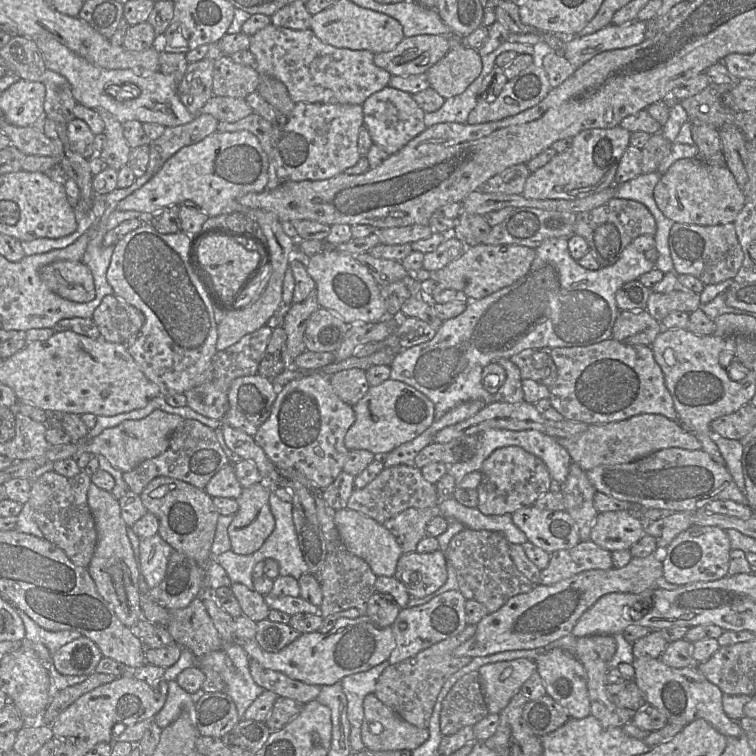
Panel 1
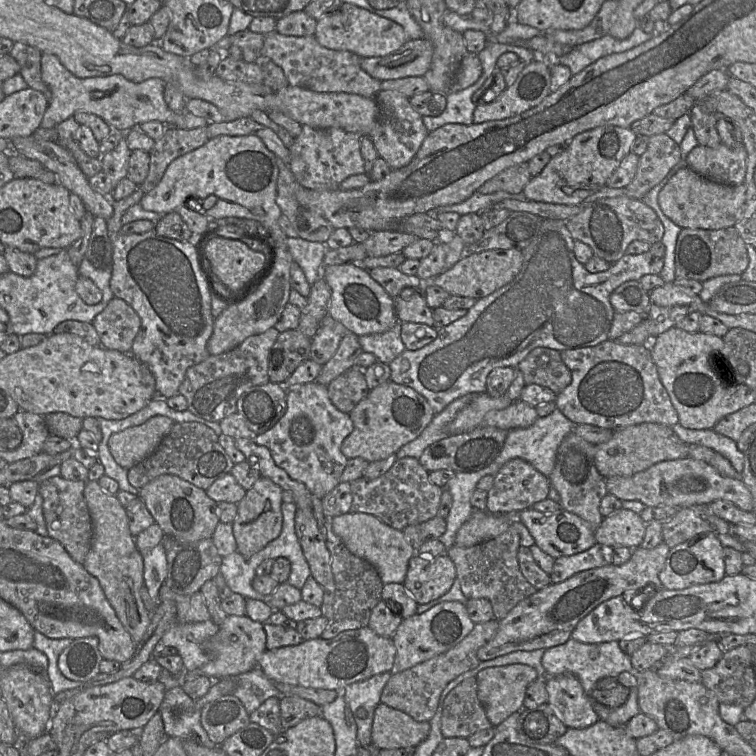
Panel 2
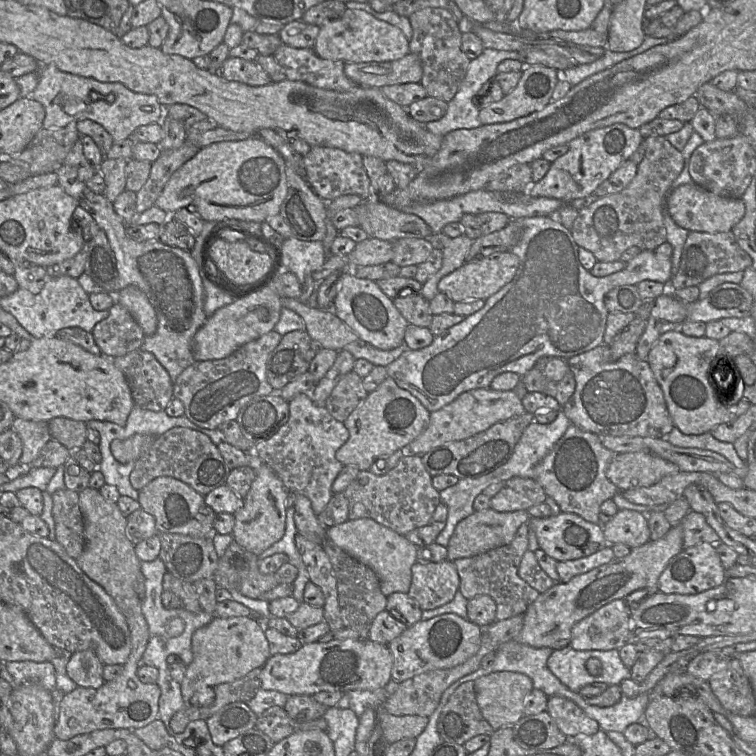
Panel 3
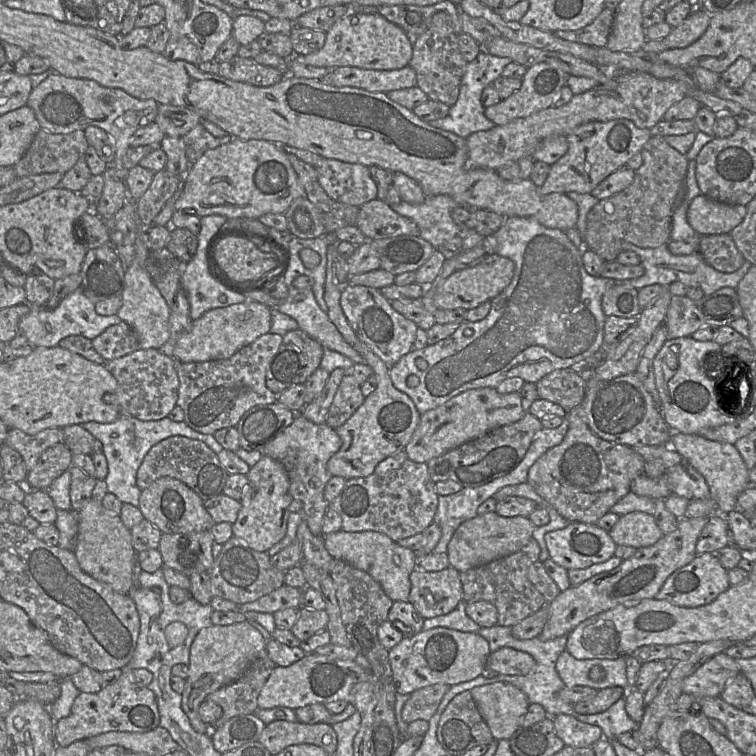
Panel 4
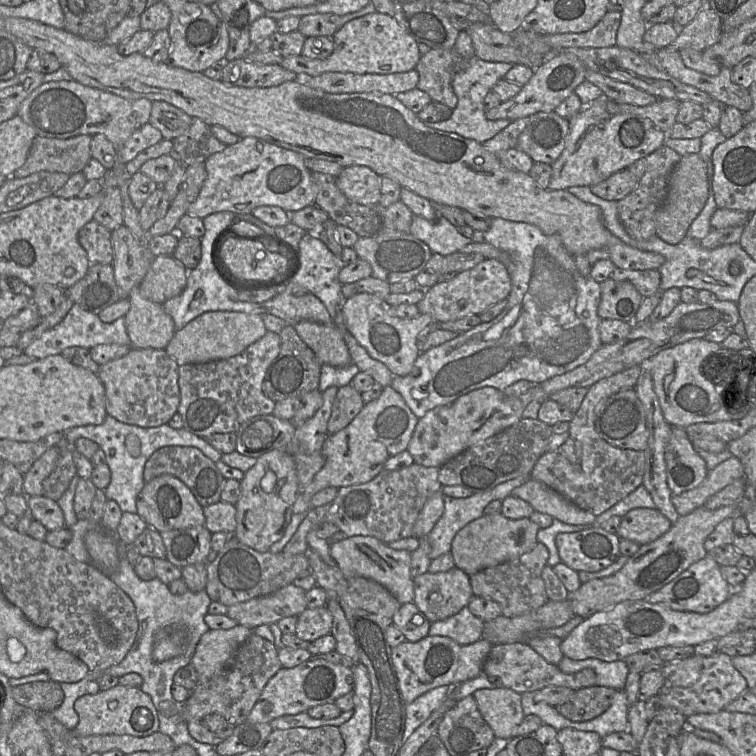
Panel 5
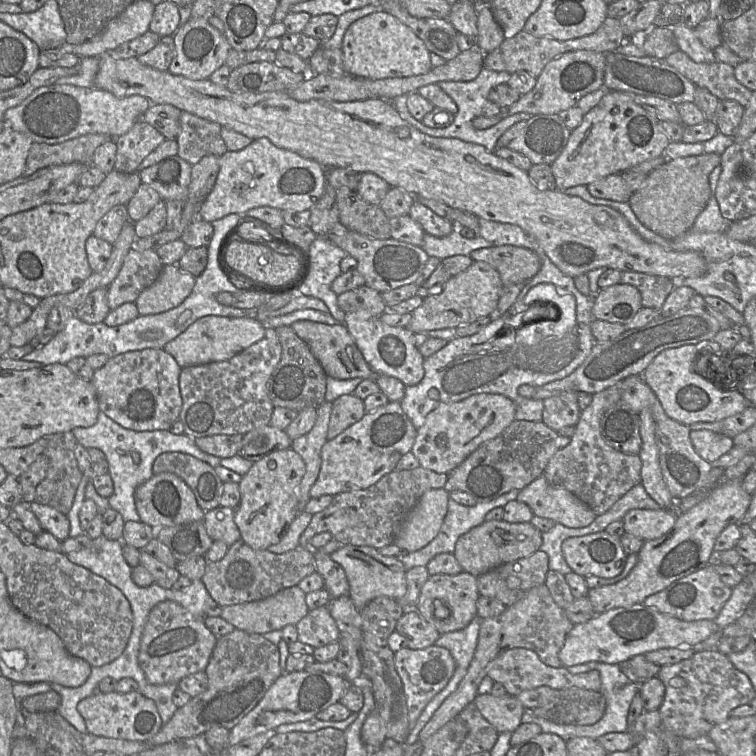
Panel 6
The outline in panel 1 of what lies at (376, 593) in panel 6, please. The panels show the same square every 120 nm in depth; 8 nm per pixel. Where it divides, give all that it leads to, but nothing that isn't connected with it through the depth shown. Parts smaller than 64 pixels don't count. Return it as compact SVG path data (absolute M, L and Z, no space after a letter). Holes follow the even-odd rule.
M349 508L336 511L335 524L347 550L363 559L377 577L395 575L397 562L403 552L395 536L384 525Z

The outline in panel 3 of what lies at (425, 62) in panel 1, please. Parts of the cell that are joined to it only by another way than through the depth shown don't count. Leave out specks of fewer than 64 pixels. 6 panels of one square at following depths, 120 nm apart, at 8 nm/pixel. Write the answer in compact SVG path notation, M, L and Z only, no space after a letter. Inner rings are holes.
M409 52L395 61L346 63L344 73L358 86L382 88L396 84L419 83L423 69L419 57Z

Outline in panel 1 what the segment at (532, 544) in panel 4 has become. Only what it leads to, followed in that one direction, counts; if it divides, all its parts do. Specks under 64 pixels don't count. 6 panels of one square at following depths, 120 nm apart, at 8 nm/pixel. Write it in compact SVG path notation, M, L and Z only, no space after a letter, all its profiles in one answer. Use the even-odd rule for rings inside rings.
M464 528L451 539L444 555L455 570L459 591L465 599L483 604L489 613L498 611L510 598L527 593L535 586L517 569L509 554L509 542L499 532Z

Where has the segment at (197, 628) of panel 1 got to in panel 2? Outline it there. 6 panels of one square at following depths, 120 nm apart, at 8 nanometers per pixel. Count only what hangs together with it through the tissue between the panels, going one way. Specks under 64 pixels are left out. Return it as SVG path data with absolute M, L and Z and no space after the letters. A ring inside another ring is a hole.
M163 583L159 589L159 601L167 600L176 604L177 621L180 623L196 623L211 619L200 591L190 595L180 595Z

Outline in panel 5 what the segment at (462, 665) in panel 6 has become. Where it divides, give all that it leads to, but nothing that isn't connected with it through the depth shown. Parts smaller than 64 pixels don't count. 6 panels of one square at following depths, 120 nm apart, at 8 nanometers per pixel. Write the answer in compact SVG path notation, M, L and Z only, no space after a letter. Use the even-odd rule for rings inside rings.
M467 607L444 620L431 623L430 636L445 636L460 645L469 645L482 638L484 622ZM452 686L434 688L406 705L405 730L402 744L429 718L432 712L441 705L448 697L451 688Z

